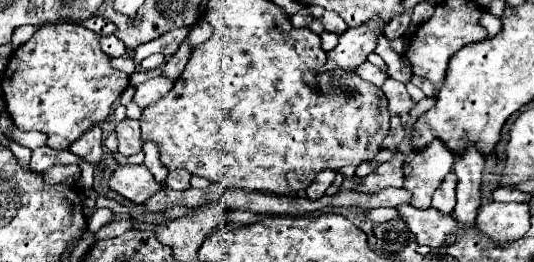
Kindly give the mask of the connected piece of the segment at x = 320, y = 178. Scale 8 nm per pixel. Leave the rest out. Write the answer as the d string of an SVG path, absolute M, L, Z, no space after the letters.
M327 169L327 171L321 171L317 177L315 177L315 181L307 187L307 197L311 199L311 201L315 201L315 199L319 199L319 197L323 197L325 195L325 191L329 189L329 185L335 181L335 171L331 171L331 169Z

